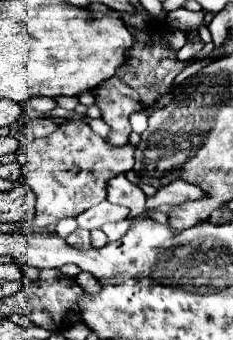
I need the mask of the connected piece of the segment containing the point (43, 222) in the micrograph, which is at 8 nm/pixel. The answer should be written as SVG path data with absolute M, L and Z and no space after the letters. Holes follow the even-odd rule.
M66 120L66 125L60 126L46 138L28 139L28 150L24 152L28 165L22 167L24 179L36 193L36 219L32 223L22 221L22 233L32 233L36 227L48 227L66 217L76 217L84 209L106 199L106 183L108 179L132 171L134 167L134 147L122 145L112 147L104 143L102 137L81 120ZM54 143L54 145L52 145ZM72 143L72 146L70 145Z

